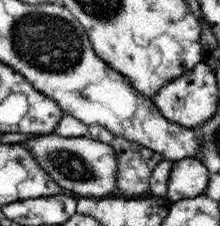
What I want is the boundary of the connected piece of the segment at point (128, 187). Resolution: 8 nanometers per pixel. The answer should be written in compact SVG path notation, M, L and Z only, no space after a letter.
M98 125L87 127L85 136L99 140L103 144L109 144L108 146L116 155L115 188L117 188L117 191L121 191L124 196L144 196L148 194L151 171L159 162L166 160L161 154L148 150L139 144L135 144L135 142L129 142L125 138L111 135L107 128Z

